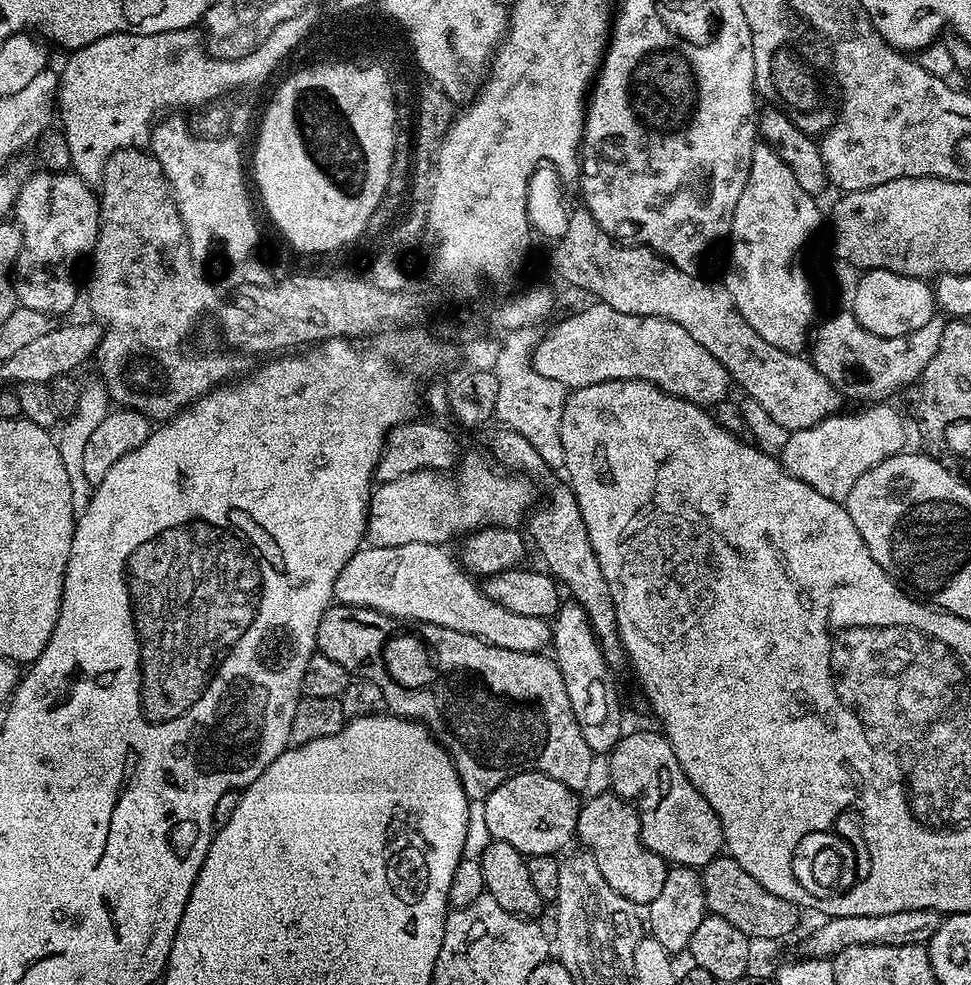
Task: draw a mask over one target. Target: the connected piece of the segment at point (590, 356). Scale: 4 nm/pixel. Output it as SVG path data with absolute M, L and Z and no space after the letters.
M592 302L589 308L560 320L530 352L530 363L542 378L550 378L563 388L575 390L601 384L607 380L644 380L666 394L682 398L691 404L713 406L728 392L730 377L728 371L710 354L710 350L702 350L678 322L664 320L660 316L639 316L638 314L622 314L622 310L614 310L599 302Z

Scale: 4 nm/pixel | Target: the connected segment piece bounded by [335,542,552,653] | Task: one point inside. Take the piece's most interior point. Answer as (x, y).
(419, 582)

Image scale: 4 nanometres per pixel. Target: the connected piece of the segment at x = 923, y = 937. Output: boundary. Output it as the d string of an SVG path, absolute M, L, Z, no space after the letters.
M898 910L898 914L878 914L877 916L838 916L823 921L821 928L812 932L808 940L807 955L812 958L834 958L842 950L859 944L885 944L886 946L921 946L927 945L930 938L938 932L938 926L942 926L944 916L934 910Z

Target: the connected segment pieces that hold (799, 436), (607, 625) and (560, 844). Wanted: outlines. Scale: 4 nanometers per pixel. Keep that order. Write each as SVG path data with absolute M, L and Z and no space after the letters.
M876 402L865 407L868 408L865 412L845 411L827 416L814 426L790 432L786 446L778 454L780 463L795 480L814 486L818 494L826 494L831 500L847 501L850 490L854 490L854 482L858 482L866 470L905 451L904 420L888 404L891 403Z
M561 482L549 490L548 501L541 508L540 506L541 504L527 517L526 525L528 524L529 532L527 535L532 535L540 547L540 556L545 564L543 567L563 585L567 595L577 600L586 610L606 663L610 666L620 663L623 665L626 657L624 648L620 645L614 598L610 594L606 574L602 574L602 566L594 554L594 546L590 546L590 534L586 530L576 495L567 483Z
M523 772L498 786L484 800L486 827L492 840L510 842L525 858L556 856L576 836L581 801L565 784L541 772Z

